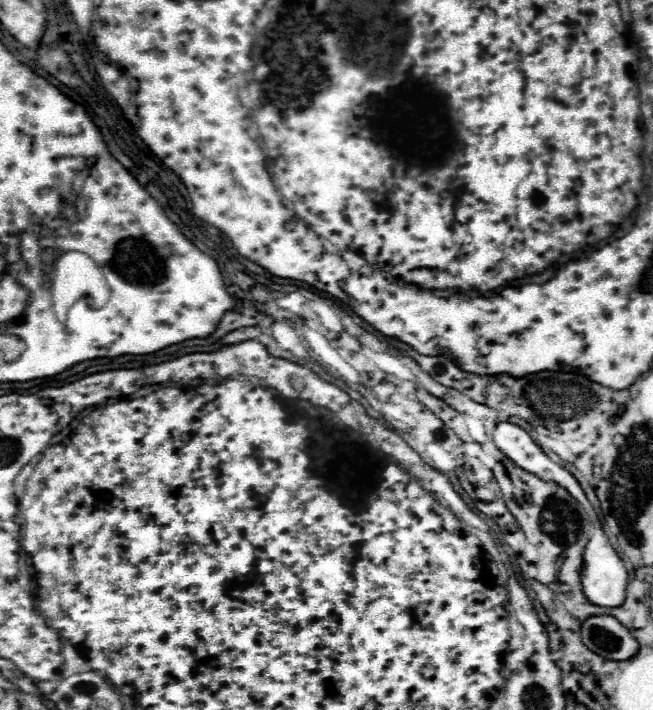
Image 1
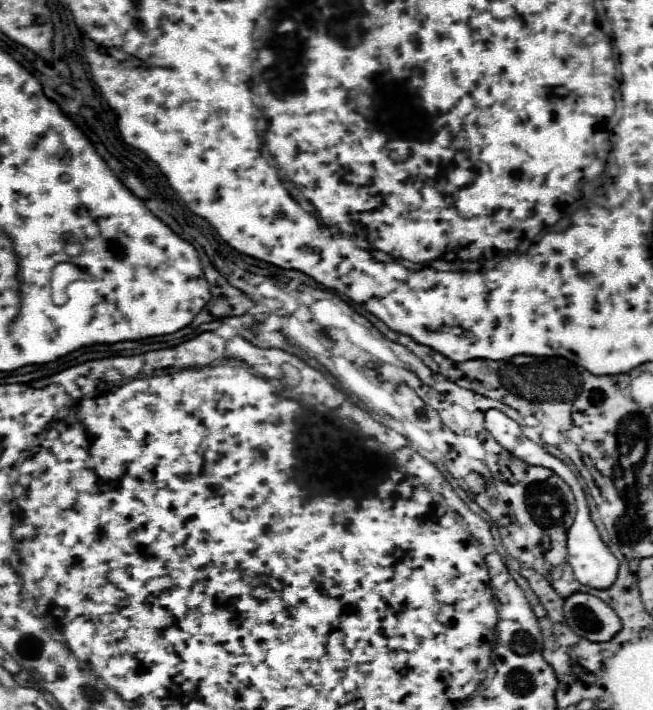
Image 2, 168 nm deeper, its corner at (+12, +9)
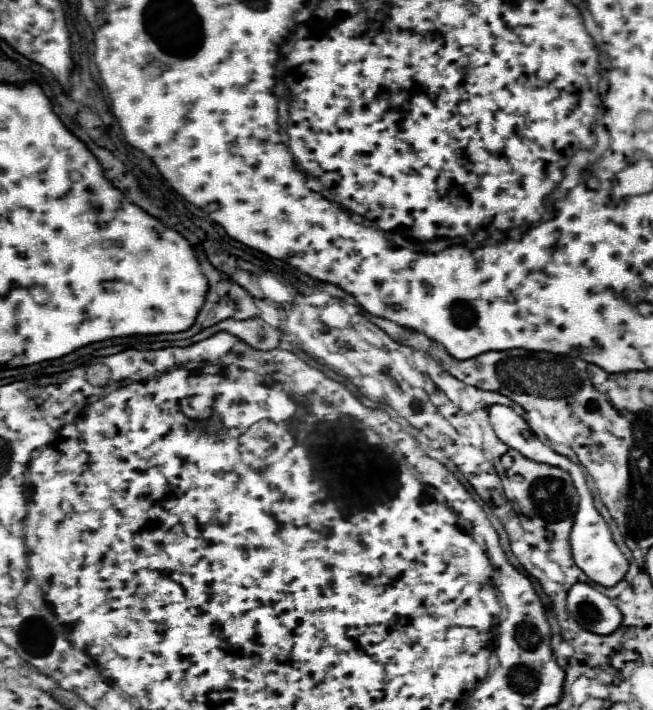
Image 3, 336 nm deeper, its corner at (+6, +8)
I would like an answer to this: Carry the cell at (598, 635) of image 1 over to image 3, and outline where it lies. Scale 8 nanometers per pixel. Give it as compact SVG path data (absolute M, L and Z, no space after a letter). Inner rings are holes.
M586 582L568 590L568 612L584 630L594 634L612 634L622 624L622 612L616 604Z

